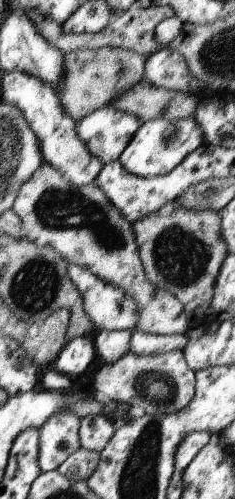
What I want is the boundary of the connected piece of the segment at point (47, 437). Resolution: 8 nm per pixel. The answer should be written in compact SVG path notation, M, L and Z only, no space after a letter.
M69 408L56 411L40 427L38 462L43 472L57 470L70 455L82 447L80 417Z

